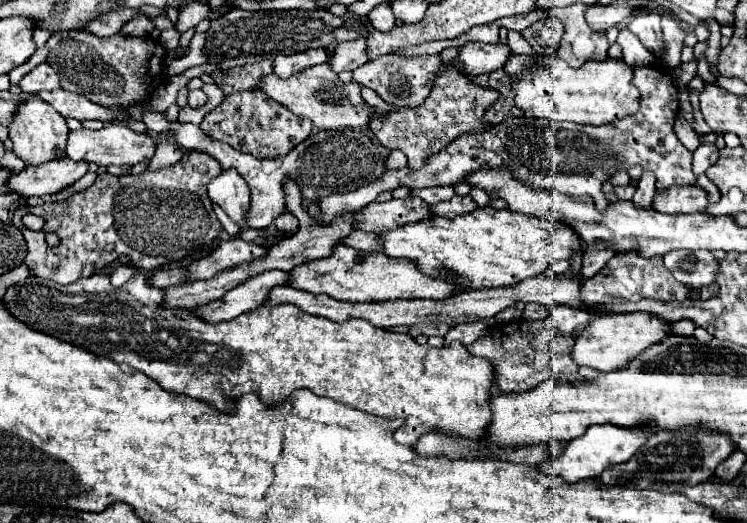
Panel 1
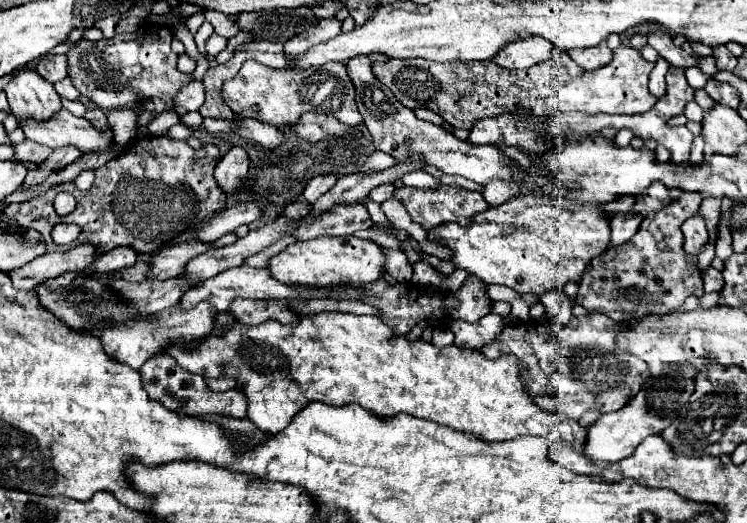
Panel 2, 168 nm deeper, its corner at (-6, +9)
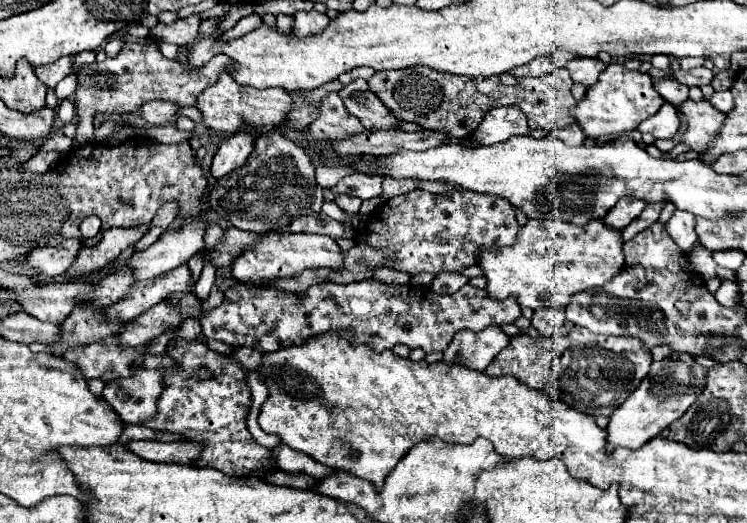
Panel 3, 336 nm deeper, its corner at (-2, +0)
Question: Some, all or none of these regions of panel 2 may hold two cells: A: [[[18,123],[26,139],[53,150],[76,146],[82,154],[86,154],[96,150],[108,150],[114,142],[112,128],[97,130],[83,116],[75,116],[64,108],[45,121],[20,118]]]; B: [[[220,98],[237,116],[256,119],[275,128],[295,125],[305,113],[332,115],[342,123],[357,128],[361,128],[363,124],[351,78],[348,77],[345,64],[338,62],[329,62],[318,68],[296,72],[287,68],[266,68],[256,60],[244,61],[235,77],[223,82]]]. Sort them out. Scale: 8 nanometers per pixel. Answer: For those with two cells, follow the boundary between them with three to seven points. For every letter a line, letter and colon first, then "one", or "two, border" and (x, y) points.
A: one
B: one

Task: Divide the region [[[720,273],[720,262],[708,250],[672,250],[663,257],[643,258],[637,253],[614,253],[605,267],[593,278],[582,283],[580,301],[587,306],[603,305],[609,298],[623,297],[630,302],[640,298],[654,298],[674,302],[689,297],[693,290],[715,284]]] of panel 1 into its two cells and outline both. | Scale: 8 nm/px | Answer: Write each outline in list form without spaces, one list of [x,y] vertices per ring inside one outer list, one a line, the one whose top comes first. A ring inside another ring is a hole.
[[[672,250],[662,258],[665,269],[690,292],[711,286],[718,280],[720,262],[708,250]]]
[[[614,253],[605,267],[593,278],[582,283],[580,301],[587,306],[603,305],[609,298],[623,297],[630,302],[638,302],[640,298],[654,298],[659,301],[681,301],[690,295],[690,290],[673,278],[665,269],[662,257],[643,258],[637,253]]]

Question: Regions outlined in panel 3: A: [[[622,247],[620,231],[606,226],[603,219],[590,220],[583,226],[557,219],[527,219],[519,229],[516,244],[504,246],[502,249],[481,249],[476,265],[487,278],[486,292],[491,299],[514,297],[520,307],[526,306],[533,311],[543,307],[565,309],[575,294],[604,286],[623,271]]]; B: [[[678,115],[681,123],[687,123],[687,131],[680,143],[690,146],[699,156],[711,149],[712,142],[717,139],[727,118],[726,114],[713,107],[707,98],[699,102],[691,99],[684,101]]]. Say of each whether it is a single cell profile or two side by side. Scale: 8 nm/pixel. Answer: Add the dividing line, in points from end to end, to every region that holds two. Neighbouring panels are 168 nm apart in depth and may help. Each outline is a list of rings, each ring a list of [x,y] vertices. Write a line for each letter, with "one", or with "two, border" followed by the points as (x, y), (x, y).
A: one
B: one

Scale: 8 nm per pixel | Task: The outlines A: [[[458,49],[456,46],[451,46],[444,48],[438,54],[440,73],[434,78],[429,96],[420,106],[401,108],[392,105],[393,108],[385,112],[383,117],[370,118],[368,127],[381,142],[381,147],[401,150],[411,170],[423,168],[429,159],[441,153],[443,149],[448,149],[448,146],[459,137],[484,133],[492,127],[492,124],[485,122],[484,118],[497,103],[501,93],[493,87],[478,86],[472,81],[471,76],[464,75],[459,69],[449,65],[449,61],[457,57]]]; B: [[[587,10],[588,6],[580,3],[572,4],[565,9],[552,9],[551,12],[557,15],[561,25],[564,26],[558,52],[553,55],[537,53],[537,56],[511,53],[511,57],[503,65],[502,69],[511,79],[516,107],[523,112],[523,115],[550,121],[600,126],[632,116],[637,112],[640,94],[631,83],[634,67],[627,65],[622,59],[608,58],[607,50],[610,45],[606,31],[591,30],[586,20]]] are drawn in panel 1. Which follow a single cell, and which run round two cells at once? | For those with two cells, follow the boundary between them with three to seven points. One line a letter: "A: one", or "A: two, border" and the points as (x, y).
A: one
B: two, border (556, 55), (572, 67), (580, 66), (587, 60), (602, 60), (607, 57)

